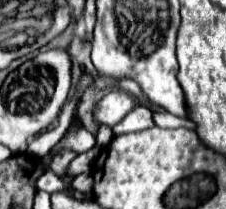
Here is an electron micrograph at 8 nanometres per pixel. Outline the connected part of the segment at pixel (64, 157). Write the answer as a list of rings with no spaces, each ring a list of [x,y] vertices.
[[[61,149],[61,151],[57,151],[53,157],[51,157],[51,169],[61,177],[61,179],[65,179],[65,181],[69,181],[71,183],[71,177],[67,177],[65,175],[65,169],[67,169],[67,165],[71,163],[71,159],[75,157],[77,153],[73,153],[73,151],[69,151],[69,149]]]

